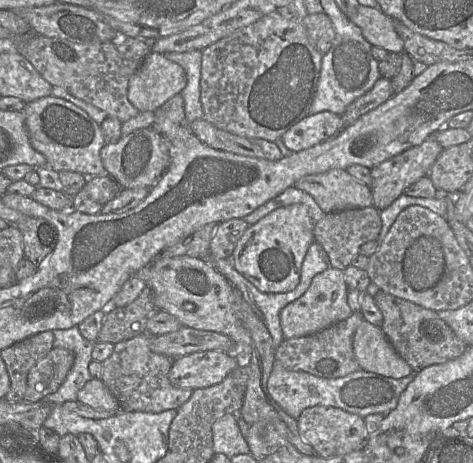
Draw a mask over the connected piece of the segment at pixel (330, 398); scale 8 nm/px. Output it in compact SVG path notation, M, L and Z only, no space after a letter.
M274 361L267 389L271 398L291 417L298 419L302 411L313 406L331 406L357 414L362 418L370 414L388 414L396 408L400 395L414 379L416 372L400 379L358 370L344 377L320 378L304 371L289 371Z

